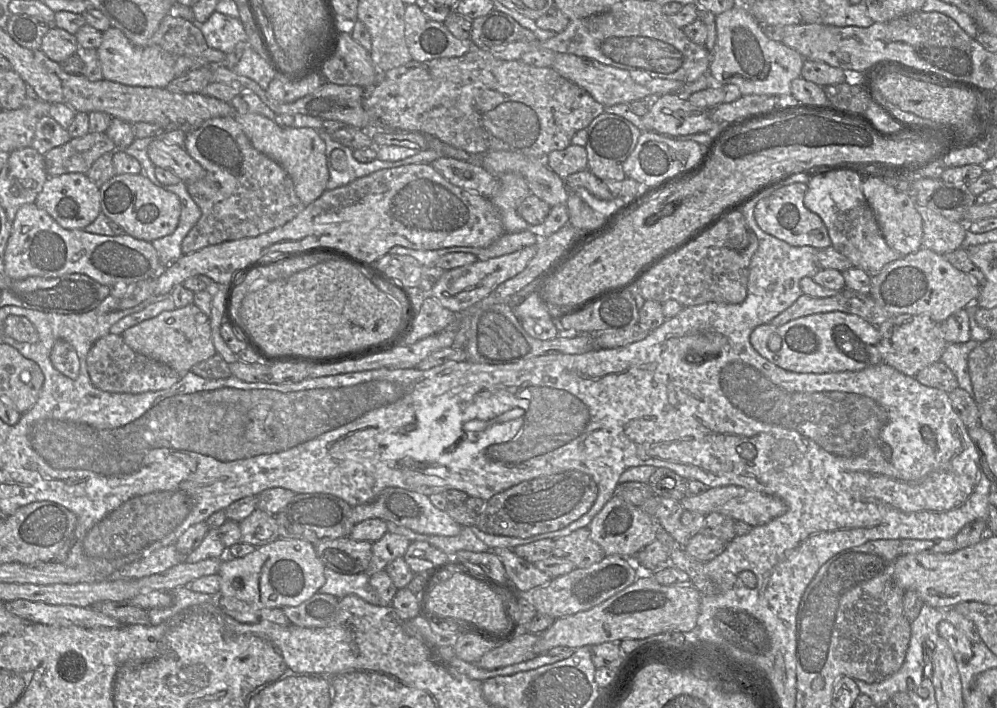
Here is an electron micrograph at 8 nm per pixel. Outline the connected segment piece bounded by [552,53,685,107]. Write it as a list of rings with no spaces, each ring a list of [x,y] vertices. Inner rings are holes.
[[[556,53],[552,68],[562,77],[577,84],[586,90],[597,102],[604,107],[616,104],[631,104],[634,101],[650,98],[652,105],[659,97],[683,91],[685,83],[678,80],[652,78],[645,84],[636,82],[630,75],[630,71],[600,63],[592,58],[584,58],[569,53]]]

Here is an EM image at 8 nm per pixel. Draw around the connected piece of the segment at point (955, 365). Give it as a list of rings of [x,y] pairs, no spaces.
[[[973,339],[964,343],[947,344],[940,361],[948,366],[957,378],[961,389],[964,389],[973,397],[973,388],[968,372],[967,360],[969,353],[981,344]]]

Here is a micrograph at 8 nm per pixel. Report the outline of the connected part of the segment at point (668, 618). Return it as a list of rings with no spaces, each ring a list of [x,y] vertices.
[[[640,572],[633,584],[601,604],[555,619],[547,630],[537,634],[534,655],[547,653],[557,646],[579,648],[624,639],[644,639],[669,631],[689,632],[696,626],[701,596],[692,584],[661,585],[653,574]]]

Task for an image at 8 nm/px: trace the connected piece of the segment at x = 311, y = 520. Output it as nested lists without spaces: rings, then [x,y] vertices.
[[[324,493],[296,494],[275,516],[279,539],[299,539],[314,546],[342,537],[349,537],[355,526],[353,507],[344,500]]]

